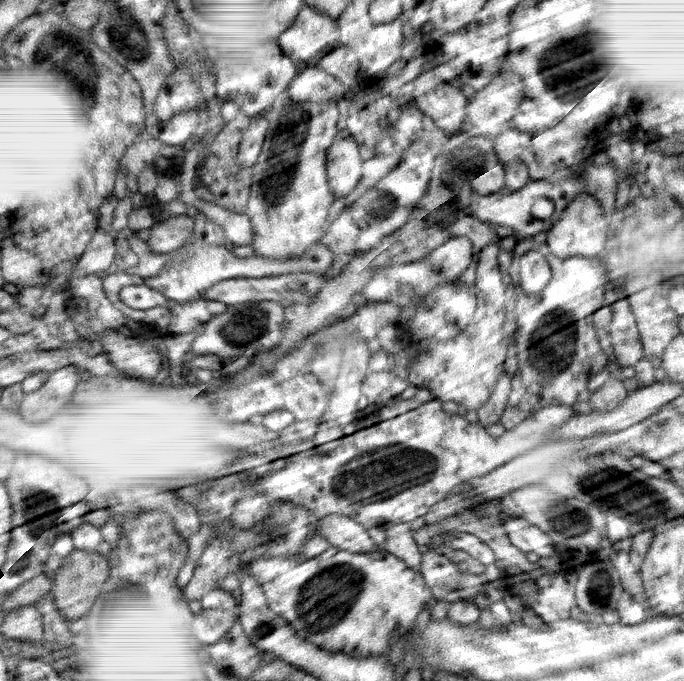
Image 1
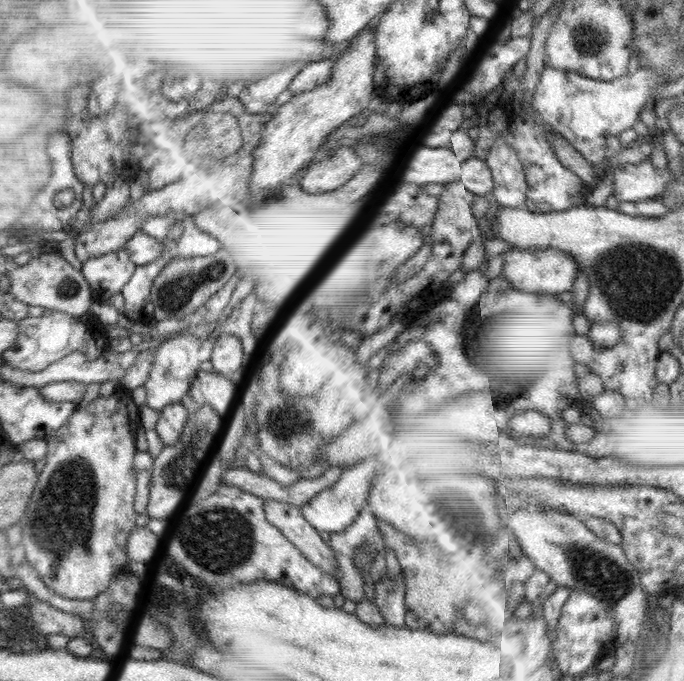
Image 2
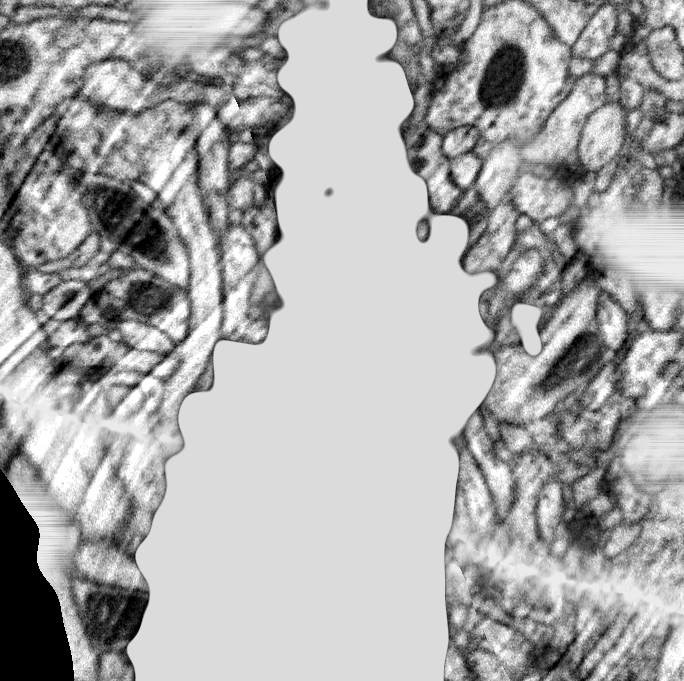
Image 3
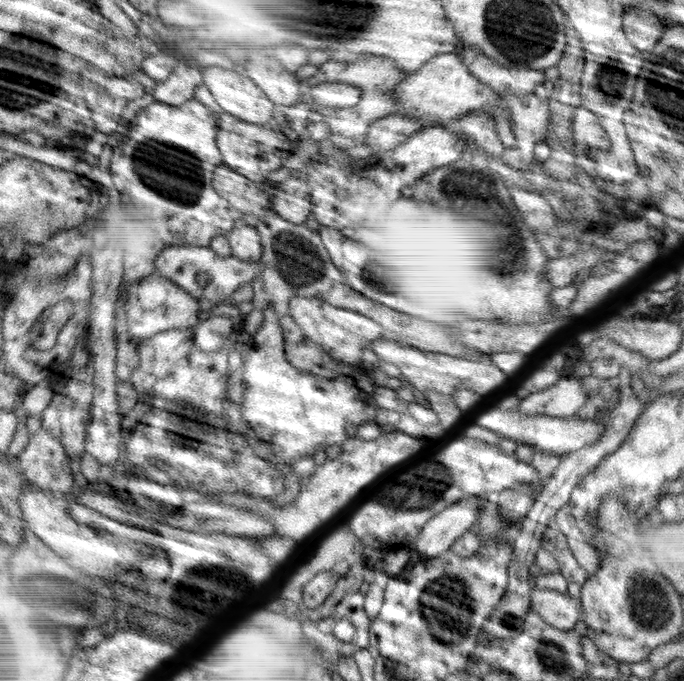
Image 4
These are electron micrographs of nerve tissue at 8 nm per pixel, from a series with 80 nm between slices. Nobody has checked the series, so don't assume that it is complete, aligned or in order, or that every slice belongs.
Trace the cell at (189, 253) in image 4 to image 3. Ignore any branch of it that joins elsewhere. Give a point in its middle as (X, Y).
(424, 162)

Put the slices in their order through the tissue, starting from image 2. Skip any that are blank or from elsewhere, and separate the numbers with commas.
2, 3, 1, 4

